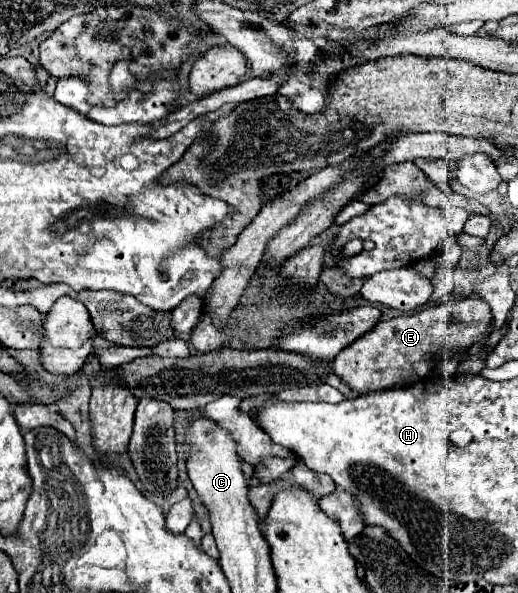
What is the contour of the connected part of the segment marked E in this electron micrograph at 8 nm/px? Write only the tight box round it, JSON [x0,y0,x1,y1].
[333,298,493,392]

